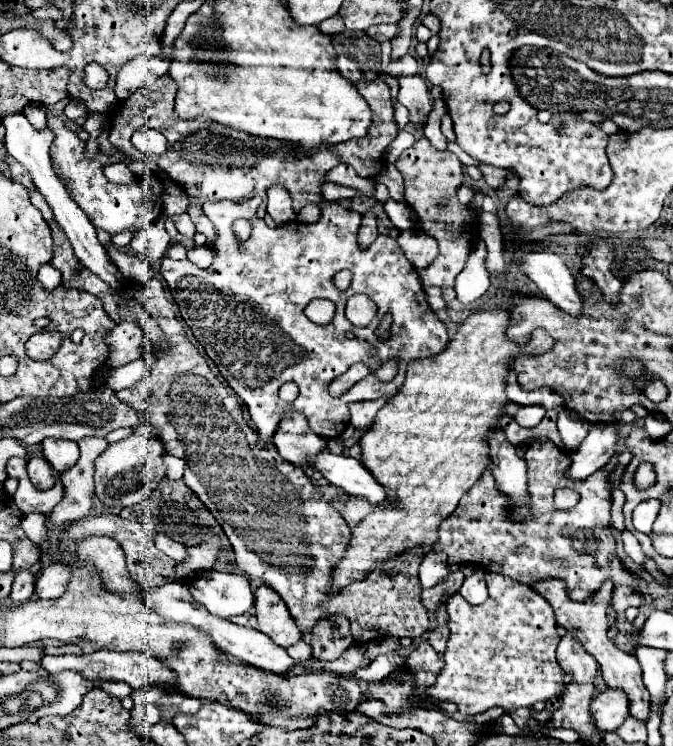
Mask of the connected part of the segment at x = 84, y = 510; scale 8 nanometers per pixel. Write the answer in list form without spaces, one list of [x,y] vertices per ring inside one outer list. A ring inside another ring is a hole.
[[[84,438],[80,442],[82,456],[60,476],[66,494],[50,514],[50,520],[56,526],[68,526],[66,522],[88,516],[92,508],[90,494],[94,494],[94,460],[100,456],[100,452],[108,448],[108,442],[104,438]]]

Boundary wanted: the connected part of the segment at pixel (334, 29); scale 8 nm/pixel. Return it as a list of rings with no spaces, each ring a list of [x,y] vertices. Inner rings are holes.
[[[336,14],[336,16],[328,18],[328,20],[324,20],[324,22],[320,24],[320,30],[326,32],[326,34],[338,34],[338,32],[344,30],[344,20]]]

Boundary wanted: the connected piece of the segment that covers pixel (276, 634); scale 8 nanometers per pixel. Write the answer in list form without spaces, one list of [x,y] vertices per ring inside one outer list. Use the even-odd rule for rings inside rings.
[[[260,586],[256,590],[254,608],[256,608],[258,630],[264,632],[278,646],[288,648],[302,638],[302,632],[298,624],[292,620],[288,606],[282,602],[280,596],[276,596],[272,588]]]

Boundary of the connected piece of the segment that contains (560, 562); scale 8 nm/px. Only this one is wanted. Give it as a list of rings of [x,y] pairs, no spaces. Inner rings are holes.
[[[550,440],[530,442],[524,460],[532,496],[528,516],[524,516],[524,520],[512,520],[512,516],[508,516],[508,500],[496,492],[494,476],[486,468],[484,476],[480,476],[480,480],[460,498],[456,512],[440,524],[434,548],[448,554],[448,564],[472,564],[488,572],[500,572],[522,584],[558,578],[566,582],[568,596],[578,602],[588,600],[606,578],[612,578],[614,586],[632,586],[646,592],[646,582],[630,574],[616,558],[616,540],[610,526],[604,524],[610,522],[612,490],[620,484],[624,466],[618,466],[612,472],[598,470],[582,482],[568,480],[564,472],[568,470],[570,458]],[[558,488],[574,488],[580,494],[580,502],[572,510],[558,510],[554,506],[554,490]],[[572,546],[582,546],[582,552]]]

